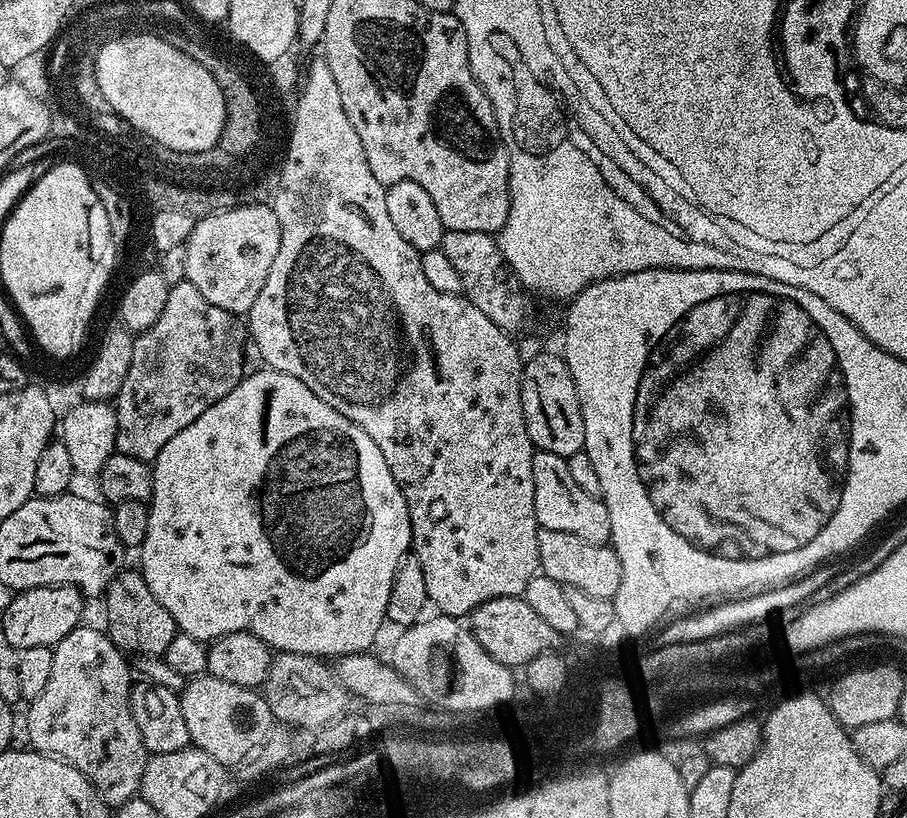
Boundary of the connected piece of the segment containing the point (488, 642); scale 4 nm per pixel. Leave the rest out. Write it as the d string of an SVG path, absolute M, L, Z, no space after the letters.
M519 596L494 598L490 602L484 602L470 613L470 627L490 658L513 670L557 647L558 633L554 626L549 626L539 614L530 610L527 602Z

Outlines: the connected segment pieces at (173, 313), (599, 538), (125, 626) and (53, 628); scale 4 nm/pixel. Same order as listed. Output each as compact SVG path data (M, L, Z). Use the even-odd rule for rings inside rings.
M186 278L171 285L158 322L135 337L125 382L114 399L118 418L116 452L130 458L155 461L162 446L166 446L174 434L202 418L214 402L226 398L226 394L230 394L230 390L244 379L244 340L246 344L246 328L237 313L222 310L222 306L214 306L214 302L206 302L205 296Z
M533 451L534 458L534 514L541 528L562 530L566 534L575 534L585 542L608 544L611 541L610 514L603 499L586 494L578 482L570 475L568 457Z
M121 570L112 579L108 591L102 597L104 616L108 619L106 631L109 638L125 654L136 656L163 656L166 646L174 642L178 631L174 618L158 598L146 586L146 578L139 570Z
M69 584L54 586L38 586L25 592L15 593L11 597L8 609L4 612L4 640L13 650L29 648L30 646L46 646L52 648L70 630L81 627L84 616L84 593Z

